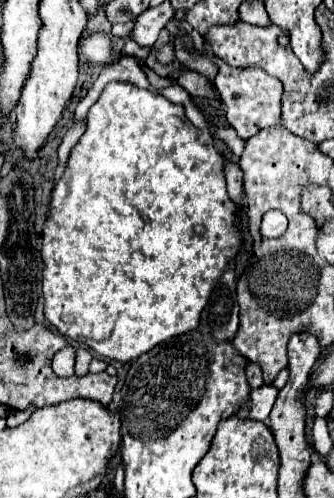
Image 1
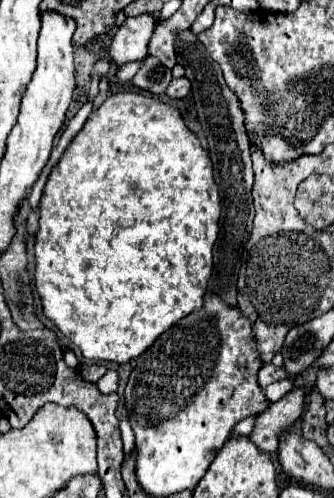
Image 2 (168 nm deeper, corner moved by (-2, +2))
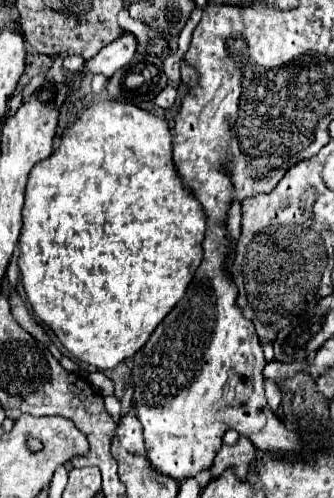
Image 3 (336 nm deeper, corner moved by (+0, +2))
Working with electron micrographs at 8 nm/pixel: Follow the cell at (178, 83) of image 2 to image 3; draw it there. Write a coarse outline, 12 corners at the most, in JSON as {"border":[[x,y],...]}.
{"border":[[167,86],[155,98],[161,108],[171,108],[177,90]]}

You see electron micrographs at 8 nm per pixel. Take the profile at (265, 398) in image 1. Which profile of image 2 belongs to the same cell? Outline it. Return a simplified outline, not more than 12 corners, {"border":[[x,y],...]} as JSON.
{"border":[[257,416],[243,418],[235,424],[233,434],[251,434]]}

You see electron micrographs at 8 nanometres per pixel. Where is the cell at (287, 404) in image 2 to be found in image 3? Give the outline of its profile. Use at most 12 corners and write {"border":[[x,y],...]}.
{"border":[[247,438],[223,444],[209,468],[211,480],[233,470],[245,480],[255,446]]}

